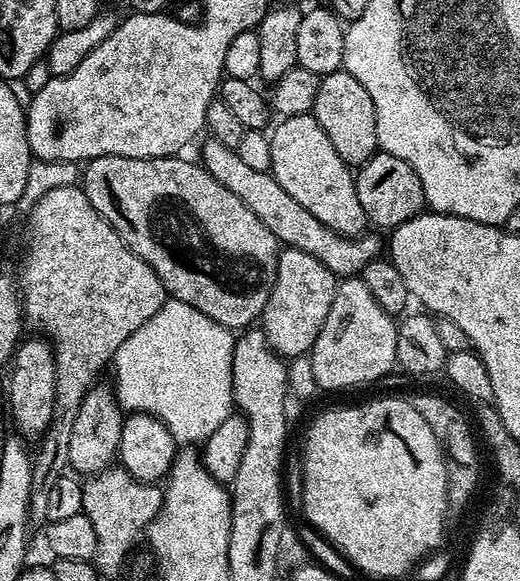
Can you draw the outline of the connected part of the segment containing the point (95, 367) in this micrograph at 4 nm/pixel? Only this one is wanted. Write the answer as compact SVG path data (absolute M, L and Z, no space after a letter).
M76 184L56 187L56 189L49 191L37 201L27 218L29 218L29 254L25 257L25 266L21 269L21 277L19 276L21 312L24 324L28 328L30 325L33 331L40 331L44 334L49 344L53 346L53 358L57 368L55 411L51 415L51 423L47 427L47 431L40 438L41 450L36 450L33 459L33 479L31 481L31 495L29 496L29 520L33 523L37 523L37 521L41 523L45 521L45 516L47 515L47 499L51 496L51 487L55 487L55 479L59 479L66 472L69 463L67 443L71 443L71 431L75 427L75 418L79 416L79 407L83 403L87 391L92 389L95 382L100 378L97 376L100 375L101 368L104 365L106 368L112 362L114 355L119 351L119 347L123 347L123 339L127 339L132 333L139 331L139 327L143 327L143 323L147 323L147 319L151 319L151 315L155 315L155 311L159 311L159 307L163 307L167 294L163 283L159 279L159 275L155 275L155 271L151 271L151 267L147 267L147 263L143 263L143 259L136 257L125 246L123 238L110 227L107 219L103 219L103 215L99 215L99 211L95 211L95 207L91 207L91 199L87 199L84 188L78 187Z

